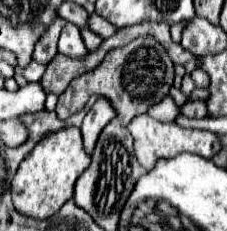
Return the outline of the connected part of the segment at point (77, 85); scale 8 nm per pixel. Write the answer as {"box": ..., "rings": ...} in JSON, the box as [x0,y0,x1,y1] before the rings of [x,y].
{"box":[56,36,174,126],"rings":[[[140,36],[122,48],[110,50],[98,68],[74,78],[68,84],[68,88],[60,94],[56,114],[64,120],[70,114],[82,110],[86,100],[92,94],[96,94],[96,96],[110,98],[110,102],[118,112],[118,118],[126,126],[134,116],[146,112],[150,104],[156,104],[158,100],[162,100],[162,96],[168,94],[172,80],[174,80],[174,66],[166,50],[154,38]]]}

